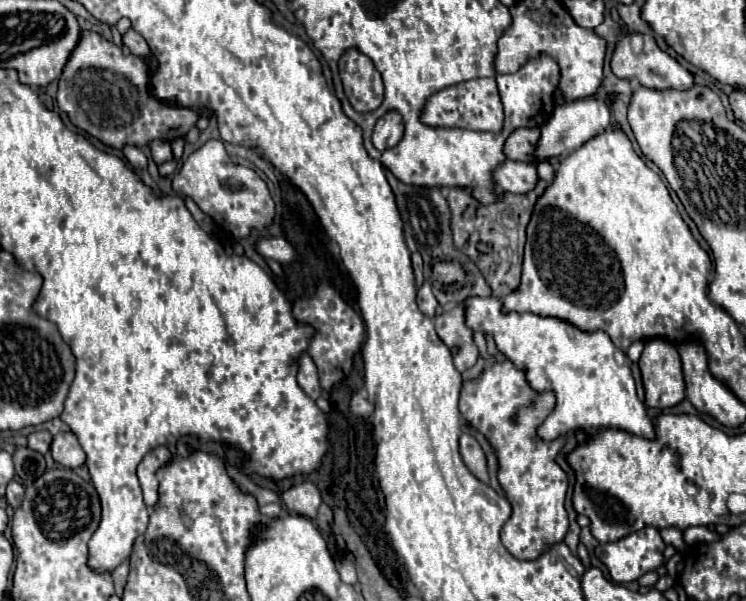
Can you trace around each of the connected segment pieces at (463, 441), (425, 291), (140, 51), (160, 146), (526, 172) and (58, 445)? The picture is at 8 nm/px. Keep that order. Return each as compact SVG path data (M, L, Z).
M463 433L459 439L459 449L461 449L461 457L463 463L469 467L469 471L483 483L489 483L489 475L487 475L487 463L485 463L485 455L479 447L479 443L475 441L475 437L471 437L469 433Z
M425 281L423 287L417 289L417 303L419 303L419 309L427 315L427 317L435 317L435 309L437 309L437 299L431 291L431 285Z
M129 29L129 31L123 35L123 45L125 45L133 55L137 55L137 57L147 57L147 55L149 55L149 45L147 45L145 39L143 39L137 31L133 31L133 29Z
M153 141L151 143L151 157L157 165L171 161L173 159L173 151L171 151L171 143L169 141Z
M505 161L495 169L493 177L497 185L509 193L529 193L535 189L535 181L539 181L537 167L523 161Z
M57 433L51 443L53 459L69 469L77 469L85 463L85 451L79 445L79 439L75 433Z

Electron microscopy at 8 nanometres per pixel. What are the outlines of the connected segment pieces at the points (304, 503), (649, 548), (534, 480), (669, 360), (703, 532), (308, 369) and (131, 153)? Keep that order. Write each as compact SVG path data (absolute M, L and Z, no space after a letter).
M303 481L283 493L283 503L289 511L307 519L315 519L317 509L321 505L321 495L319 495L319 489L311 481Z
M645 527L639 533L631 533L619 541L599 545L595 555L607 565L615 583L631 583L641 575L661 567L665 541L659 529Z
M511 363L485 367L479 377L463 381L461 385L459 411L493 447L499 465L497 479L511 505L511 517L501 529L501 541L505 549L521 561L537 559L551 545L561 543L569 529L565 509L569 477L557 463L565 437L557 437L555 441L537 437L537 427L547 419L551 409L555 409L555 393L535 393L535 389L527 385L525 373Z
M663 339L645 343L639 369L643 375L647 407L669 409L685 399L681 359L671 343Z
M697 526L690 527L683 531L683 540L688 545L706 544L713 541L718 541L721 535L714 531L710 531L707 527Z
M301 353L299 361L297 361L299 373L297 373L297 381L301 385L301 389L311 397L317 399L321 395L321 385L319 385L319 377L317 377L317 369L315 363L311 361L311 357L307 353Z
M125 145L123 147L123 155L127 157L127 161L131 163L131 167L135 169L147 169L147 157L143 155L143 151L139 151L133 145Z

